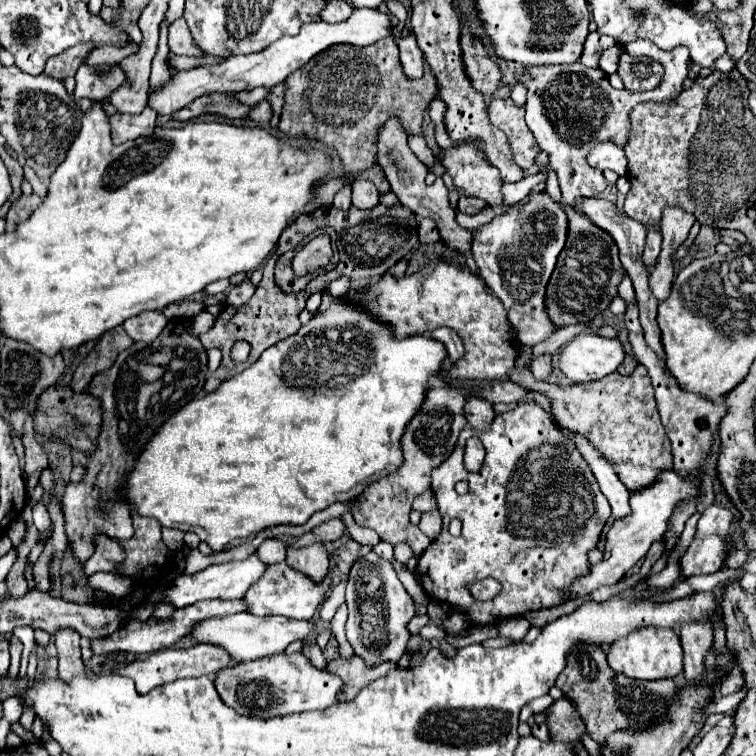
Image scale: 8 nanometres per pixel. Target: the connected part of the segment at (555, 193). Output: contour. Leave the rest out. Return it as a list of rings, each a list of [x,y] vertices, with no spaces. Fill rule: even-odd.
[[[549,167],[543,169],[541,172],[547,175],[545,189],[547,194],[553,196],[553,199],[559,201],[559,204],[561,204],[562,197],[556,174]]]

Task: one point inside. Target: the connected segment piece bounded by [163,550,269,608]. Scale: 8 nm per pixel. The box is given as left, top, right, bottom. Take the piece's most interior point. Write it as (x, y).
(229, 581)

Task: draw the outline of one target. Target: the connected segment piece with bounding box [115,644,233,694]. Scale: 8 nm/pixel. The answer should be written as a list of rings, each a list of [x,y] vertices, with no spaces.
[[[195,644],[191,648],[185,648],[185,650],[175,650],[175,648],[169,648],[169,650],[159,650],[155,654],[149,654],[147,658],[143,660],[135,660],[131,664],[125,664],[125,666],[119,666],[115,672],[117,674],[123,674],[123,676],[129,676],[135,686],[137,686],[137,692],[139,694],[147,694],[149,690],[157,688],[157,686],[163,686],[167,682],[175,682],[179,678],[191,678],[191,676],[203,676],[203,674],[217,674],[219,670],[227,668],[233,664],[233,658],[229,658],[229,654],[225,652],[225,648],[221,646],[213,646],[213,644]]]

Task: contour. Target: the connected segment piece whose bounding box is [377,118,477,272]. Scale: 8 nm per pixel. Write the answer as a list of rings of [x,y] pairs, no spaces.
[[[389,118],[385,122],[385,126],[381,126],[381,134],[377,138],[377,166],[385,172],[387,182],[391,184],[391,190],[395,192],[395,196],[407,206],[411,208],[419,218],[433,218],[441,238],[455,250],[459,250],[461,254],[465,254],[465,262],[467,266],[477,272],[477,266],[471,258],[471,232],[461,228],[455,220],[455,208],[449,204],[449,190],[443,184],[443,178],[437,178],[435,184],[427,186],[425,184],[425,176],[427,176],[427,166],[423,162],[417,160],[417,156],[411,152],[411,148],[407,146],[407,136],[405,136],[405,128],[401,128],[399,118]]]

